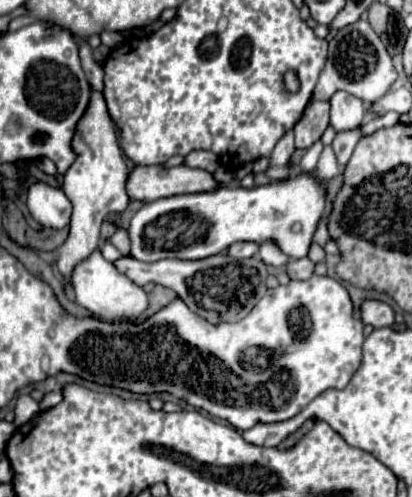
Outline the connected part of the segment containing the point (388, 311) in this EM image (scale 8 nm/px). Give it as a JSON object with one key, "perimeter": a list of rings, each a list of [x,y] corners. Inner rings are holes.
{"perimeter":[[[363,301],[361,317],[363,317],[363,323],[373,325],[375,329],[391,327],[393,321],[395,321],[393,309],[387,303],[381,303],[381,301]]]}

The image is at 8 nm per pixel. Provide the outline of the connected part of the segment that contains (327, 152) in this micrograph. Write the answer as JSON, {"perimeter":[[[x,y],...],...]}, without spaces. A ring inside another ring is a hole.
{"perimeter":[[[325,147],[325,149],[323,149],[315,175],[317,175],[317,179],[319,179],[321,183],[327,183],[327,181],[335,179],[337,175],[341,175],[341,169],[339,169],[335,157],[333,157],[333,149],[331,149],[331,147]]]}

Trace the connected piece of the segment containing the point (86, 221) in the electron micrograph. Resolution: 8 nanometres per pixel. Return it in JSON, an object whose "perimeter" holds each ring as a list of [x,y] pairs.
{"perimeter":[[[91,93],[91,103],[85,111],[85,117],[77,125],[77,133],[73,139],[73,149],[77,153],[77,161],[69,167],[63,181],[63,191],[73,203],[73,217],[71,217],[71,231],[63,247],[59,249],[57,267],[65,279],[69,279],[69,269],[81,261],[81,257],[89,257],[89,253],[97,247],[99,241],[99,227],[109,213],[121,215],[131,197],[127,195],[127,177],[129,169],[123,161],[121,147],[117,143],[117,133],[107,113],[107,105],[101,93]]]}

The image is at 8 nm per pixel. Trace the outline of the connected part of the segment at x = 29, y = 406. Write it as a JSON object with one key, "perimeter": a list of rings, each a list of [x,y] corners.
{"perimeter":[[[21,395],[17,399],[17,405],[15,405],[15,421],[13,421],[13,425],[21,427],[27,421],[31,421],[33,417],[37,417],[39,413],[41,413],[39,403],[35,399],[31,399],[29,395]]]}

